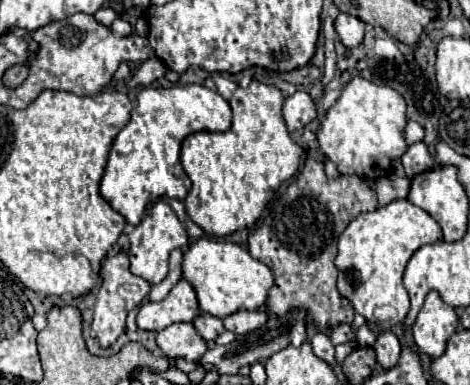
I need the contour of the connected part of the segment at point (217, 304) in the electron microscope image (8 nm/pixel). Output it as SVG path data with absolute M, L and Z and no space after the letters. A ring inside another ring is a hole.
M208 237L198 239L186 249L184 261L182 261L182 275L186 281L192 283L198 295L200 311L220 319L242 309L256 311L264 307L268 299L268 291L274 285L272 271L264 263L252 259L246 249L230 241L208 239Z

